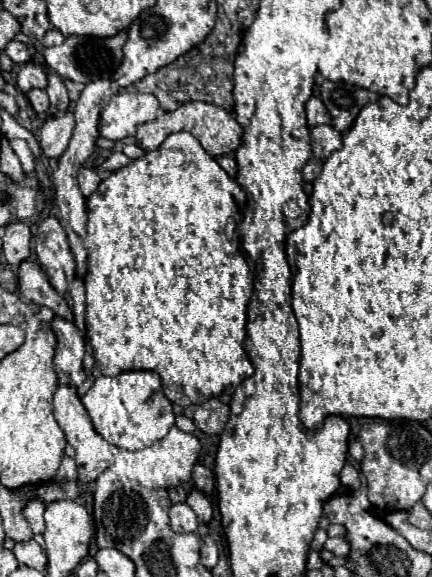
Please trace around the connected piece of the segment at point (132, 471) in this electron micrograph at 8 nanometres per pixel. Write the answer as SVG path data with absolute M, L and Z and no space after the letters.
M172 426L162 440L158 440L156 444L144 450L128 452L120 448L112 448L114 464L110 466L110 470L116 472L118 476L140 482L144 488L170 488L188 482L192 478L192 468L198 460L198 452L200 452L200 440L194 434L186 434L176 426Z

